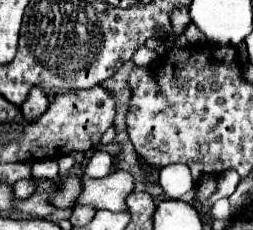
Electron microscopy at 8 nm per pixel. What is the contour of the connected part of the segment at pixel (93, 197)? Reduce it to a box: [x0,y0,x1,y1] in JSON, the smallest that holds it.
[78,170,134,212]

